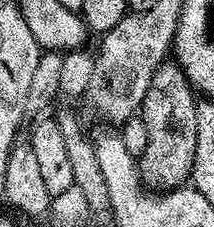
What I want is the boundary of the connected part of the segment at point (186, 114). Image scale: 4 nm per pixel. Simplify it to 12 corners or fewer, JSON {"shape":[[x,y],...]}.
{"shape":[[164,60],[141,107],[144,187],[190,179],[196,91]]}

